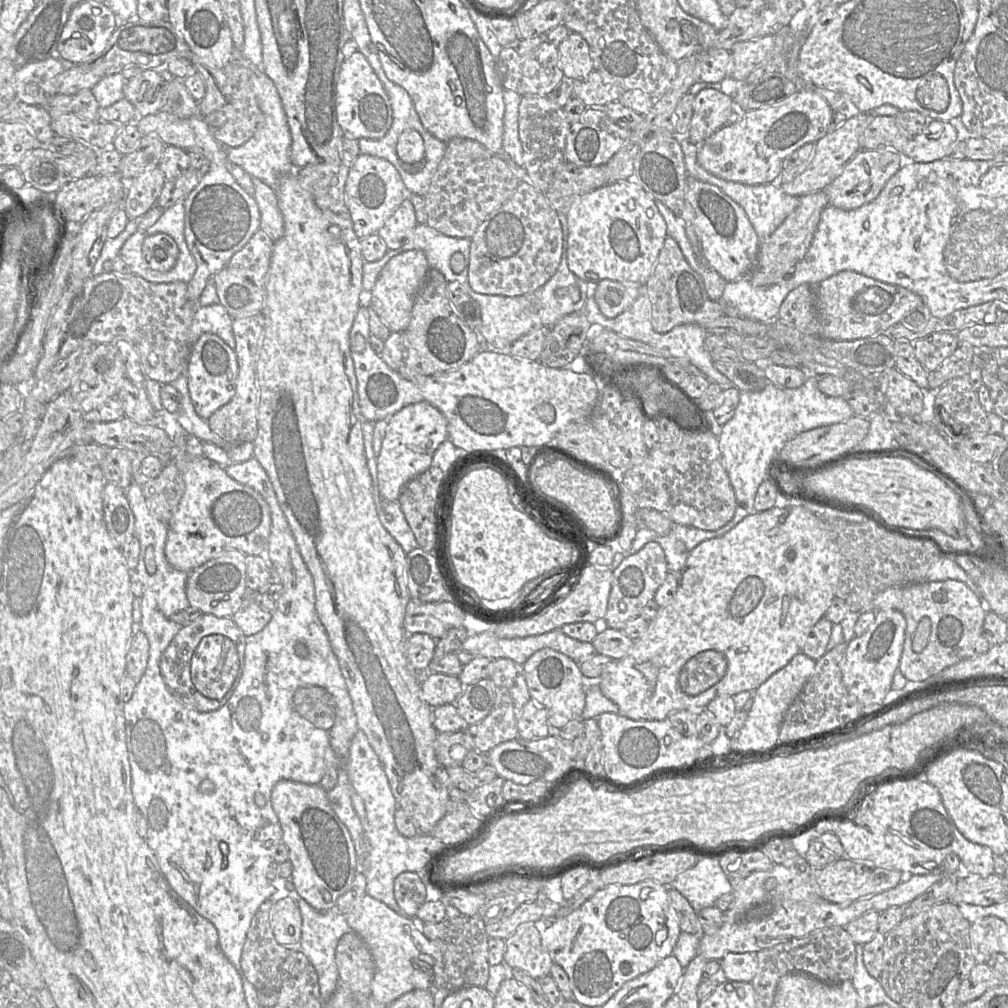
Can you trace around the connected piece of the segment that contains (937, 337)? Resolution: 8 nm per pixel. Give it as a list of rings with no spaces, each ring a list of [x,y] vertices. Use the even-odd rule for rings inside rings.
[[[937,332],[914,341],[913,348],[916,359],[931,373],[950,357],[959,344],[955,333]]]

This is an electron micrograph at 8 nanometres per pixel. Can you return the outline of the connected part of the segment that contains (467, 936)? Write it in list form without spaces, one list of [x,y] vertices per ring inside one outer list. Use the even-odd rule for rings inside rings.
[[[476,914],[445,917],[436,923],[424,922],[419,925],[422,933],[441,951],[444,963],[444,985],[449,991],[467,986],[484,987],[489,976],[488,939],[485,923]]]

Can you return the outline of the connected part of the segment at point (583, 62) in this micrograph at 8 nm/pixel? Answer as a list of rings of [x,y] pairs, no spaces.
[[[570,32],[557,48],[559,65],[565,77],[583,79],[594,70],[589,45],[578,33]]]

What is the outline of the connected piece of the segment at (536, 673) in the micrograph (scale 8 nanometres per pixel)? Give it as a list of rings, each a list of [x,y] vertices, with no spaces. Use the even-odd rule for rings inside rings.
[[[543,648],[523,664],[523,671],[530,697],[546,709],[549,725],[562,728],[569,721],[582,718],[586,695],[577,662],[553,649]]]

